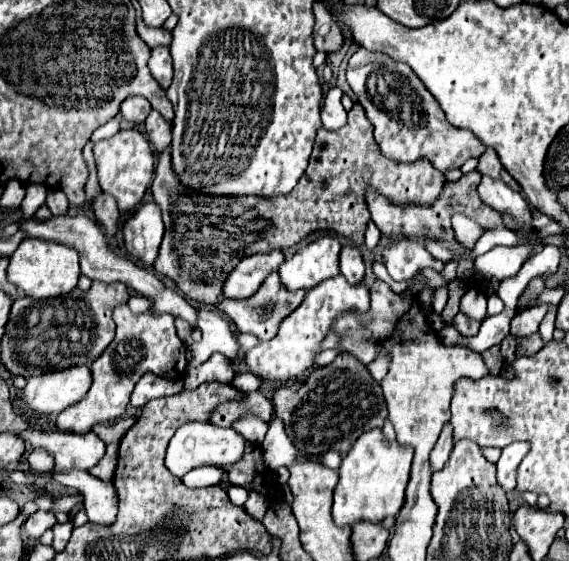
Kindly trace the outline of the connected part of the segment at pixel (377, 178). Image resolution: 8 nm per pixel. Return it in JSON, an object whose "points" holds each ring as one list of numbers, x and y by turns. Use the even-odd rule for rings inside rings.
{"points":[[358,103,348,113,344,127,336,131,320,129,316,133,308,169,300,177,298,185,286,195,228,197,196,189,192,191,192,187,184,185,174,173,168,147,158,155,152,183,152,197,162,209,166,227,154,269,172,279,188,299,216,305,222,297,222,283,226,281,226,275,246,255,292,247,316,229,348,233,348,241,362,245,366,223,370,221,370,211,362,199,362,191,366,187,374,187,398,205,406,205,410,201,428,205,438,197,444,181,444,175,430,167,424,159,414,163,386,159,374,143,370,121]]}

